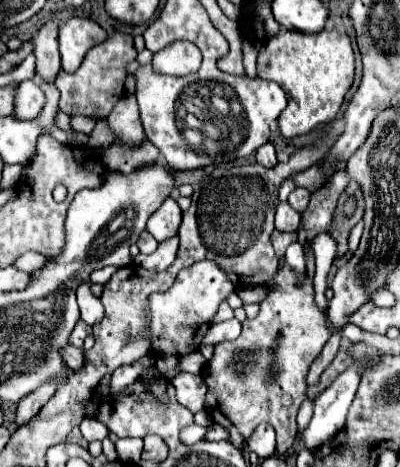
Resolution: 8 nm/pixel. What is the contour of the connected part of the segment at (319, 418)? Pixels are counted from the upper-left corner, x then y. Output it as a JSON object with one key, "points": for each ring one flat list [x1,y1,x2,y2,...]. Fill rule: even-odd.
{"points":[[360,363,358,367,350,367,344,371,332,387,320,393,314,399,314,415,304,431,300,431,300,439,306,449,316,449,324,441,332,439,346,423,348,407,356,395,356,387,360,383,360,371,368,363]]}

